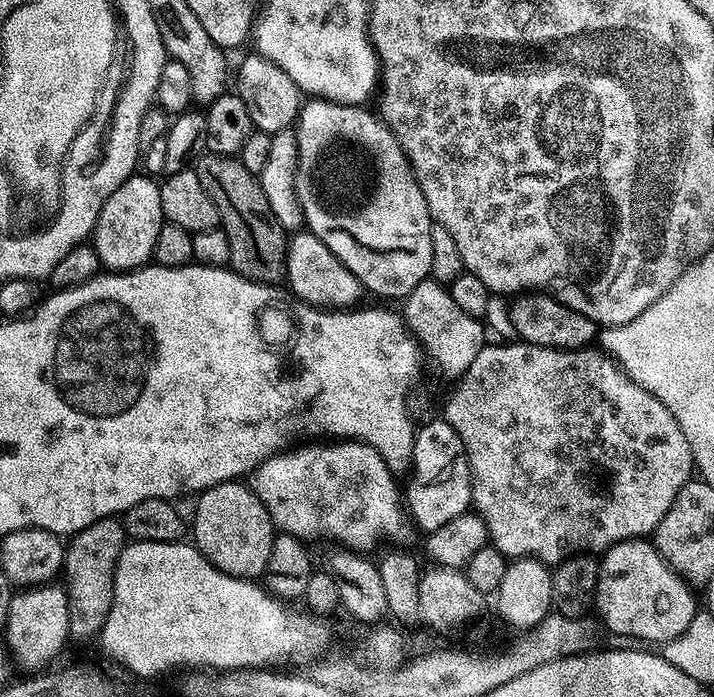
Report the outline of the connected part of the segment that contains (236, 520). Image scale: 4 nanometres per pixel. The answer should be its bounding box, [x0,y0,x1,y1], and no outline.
[190,480,278,580]

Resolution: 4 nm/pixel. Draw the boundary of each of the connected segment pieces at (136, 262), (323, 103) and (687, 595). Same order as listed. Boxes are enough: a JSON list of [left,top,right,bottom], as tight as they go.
[[90,174,165,272],[292,98,434,298],[595,539,698,646]]

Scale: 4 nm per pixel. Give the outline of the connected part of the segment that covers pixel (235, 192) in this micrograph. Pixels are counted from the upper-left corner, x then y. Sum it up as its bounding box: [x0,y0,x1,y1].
[194,154,289,285]

